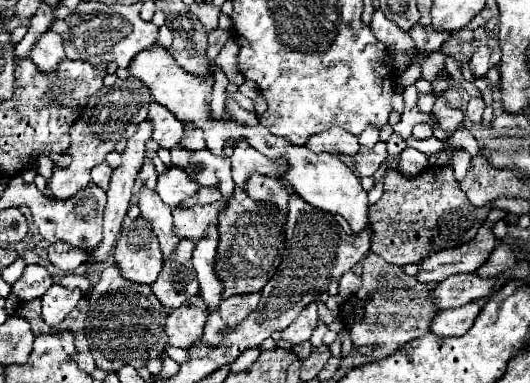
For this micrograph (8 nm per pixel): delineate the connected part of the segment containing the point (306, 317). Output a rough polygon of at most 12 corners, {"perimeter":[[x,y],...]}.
{"perimeter":[[312,302],[280,334],[292,344],[310,340],[318,310]]}

